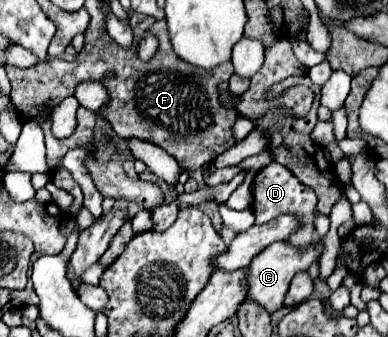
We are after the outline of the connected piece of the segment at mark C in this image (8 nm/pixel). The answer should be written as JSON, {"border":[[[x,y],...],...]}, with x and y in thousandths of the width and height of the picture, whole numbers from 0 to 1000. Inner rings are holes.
{"border":[[[732,718],[696,724],[634,795],[634,849],[639,849],[634,855],[634,890],[655,890],[691,932],[716,926],[727,914],[727,890],[732,890],[732,878],[737,878],[737,866],[747,855],[753,819],[768,801],[794,801],[799,783],[825,766],[825,754],[830,754],[830,730],[809,730],[809,724],[789,748],[768,748],[763,736],[753,736],[747,724],[732,724]]]}

